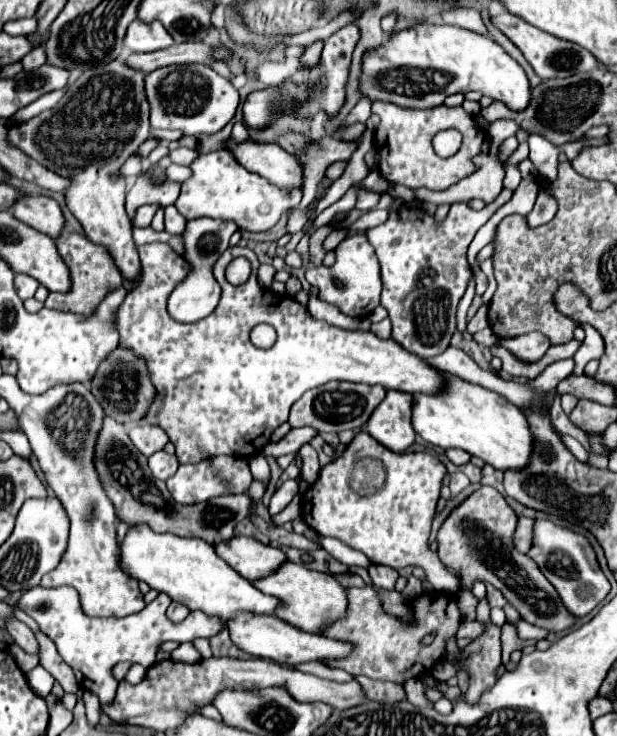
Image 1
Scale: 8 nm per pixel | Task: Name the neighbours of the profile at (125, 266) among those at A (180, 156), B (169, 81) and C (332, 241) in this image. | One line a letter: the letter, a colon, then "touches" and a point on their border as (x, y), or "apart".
A: apart
B: touches (146, 100)
C: apart

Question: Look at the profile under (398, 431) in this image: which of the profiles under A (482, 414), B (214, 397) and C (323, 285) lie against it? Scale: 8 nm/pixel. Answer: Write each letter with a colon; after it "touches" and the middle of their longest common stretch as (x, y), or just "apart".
A: touches (412, 415)
B: touches (400, 390)
C: apart

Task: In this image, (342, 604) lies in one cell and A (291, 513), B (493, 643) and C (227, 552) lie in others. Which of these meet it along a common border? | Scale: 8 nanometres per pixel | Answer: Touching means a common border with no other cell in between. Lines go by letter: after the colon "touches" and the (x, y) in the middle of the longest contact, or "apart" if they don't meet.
A: apart
B: apart
C: touches (271, 574)

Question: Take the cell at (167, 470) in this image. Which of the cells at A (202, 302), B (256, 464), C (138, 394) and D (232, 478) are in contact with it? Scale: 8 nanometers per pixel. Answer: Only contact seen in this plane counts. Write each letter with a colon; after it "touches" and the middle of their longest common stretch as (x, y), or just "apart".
A: apart
B: apart
C: apart
D: touches (173, 474)

